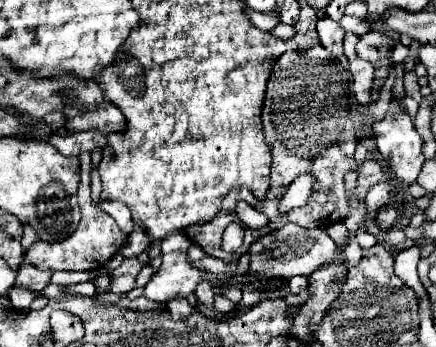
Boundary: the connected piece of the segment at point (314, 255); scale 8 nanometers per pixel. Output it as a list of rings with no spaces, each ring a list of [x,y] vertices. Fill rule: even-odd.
[[[287,224],[273,234],[261,238],[251,246],[251,268],[253,276],[311,276],[319,266],[333,260],[337,254],[337,244],[329,238],[323,228],[301,228],[297,224]]]

